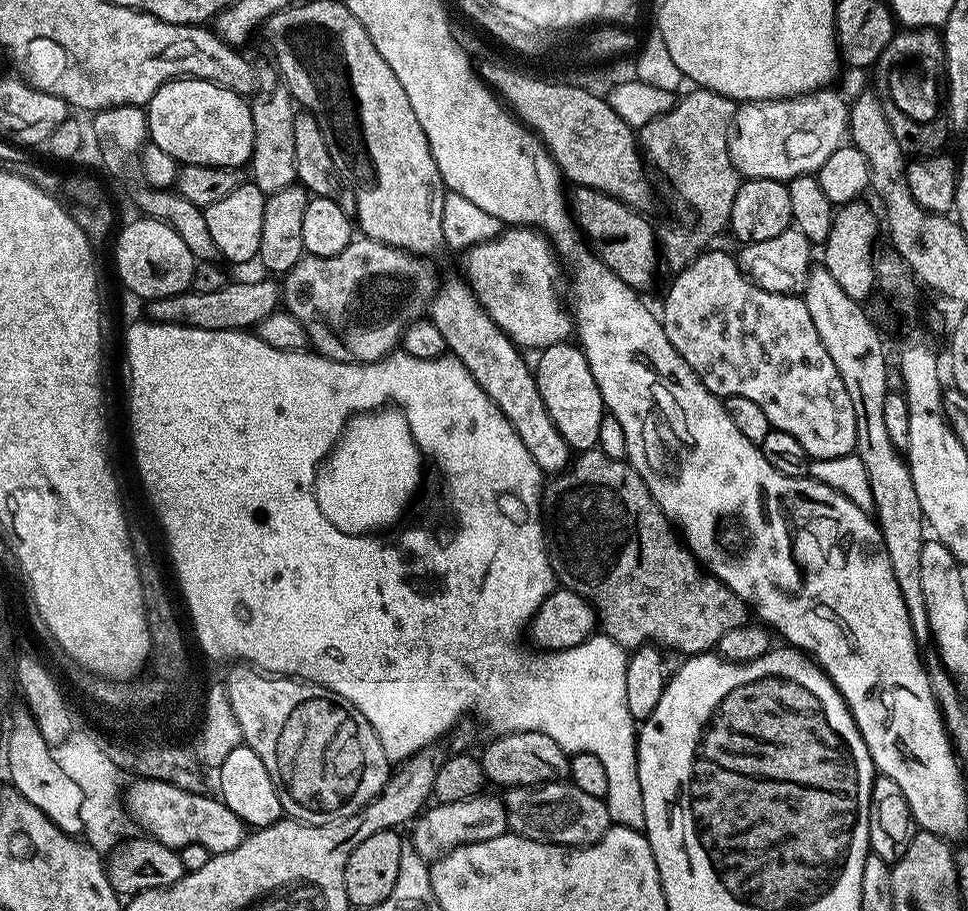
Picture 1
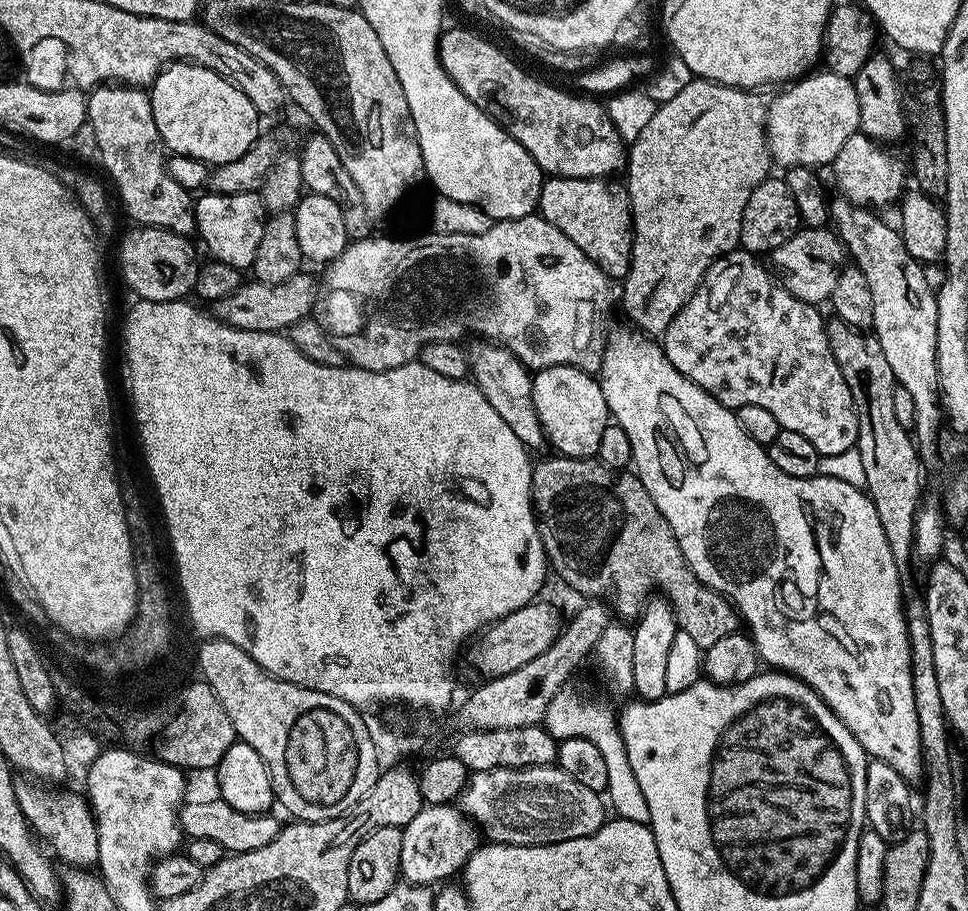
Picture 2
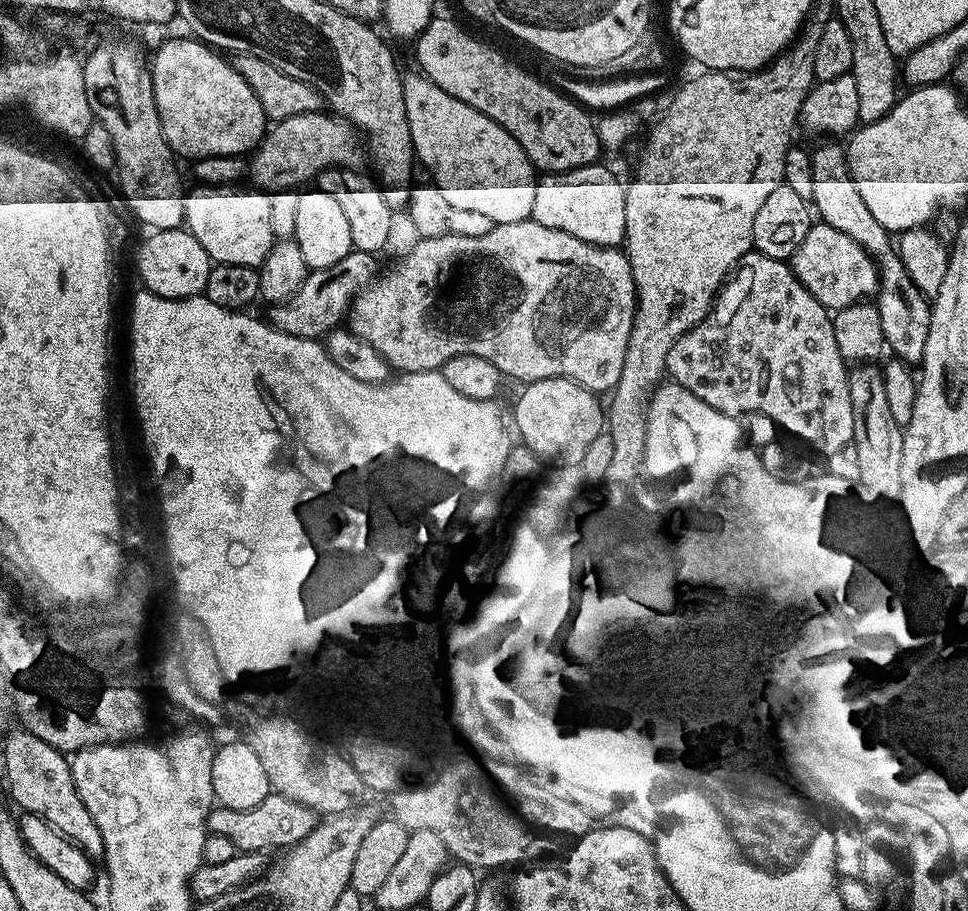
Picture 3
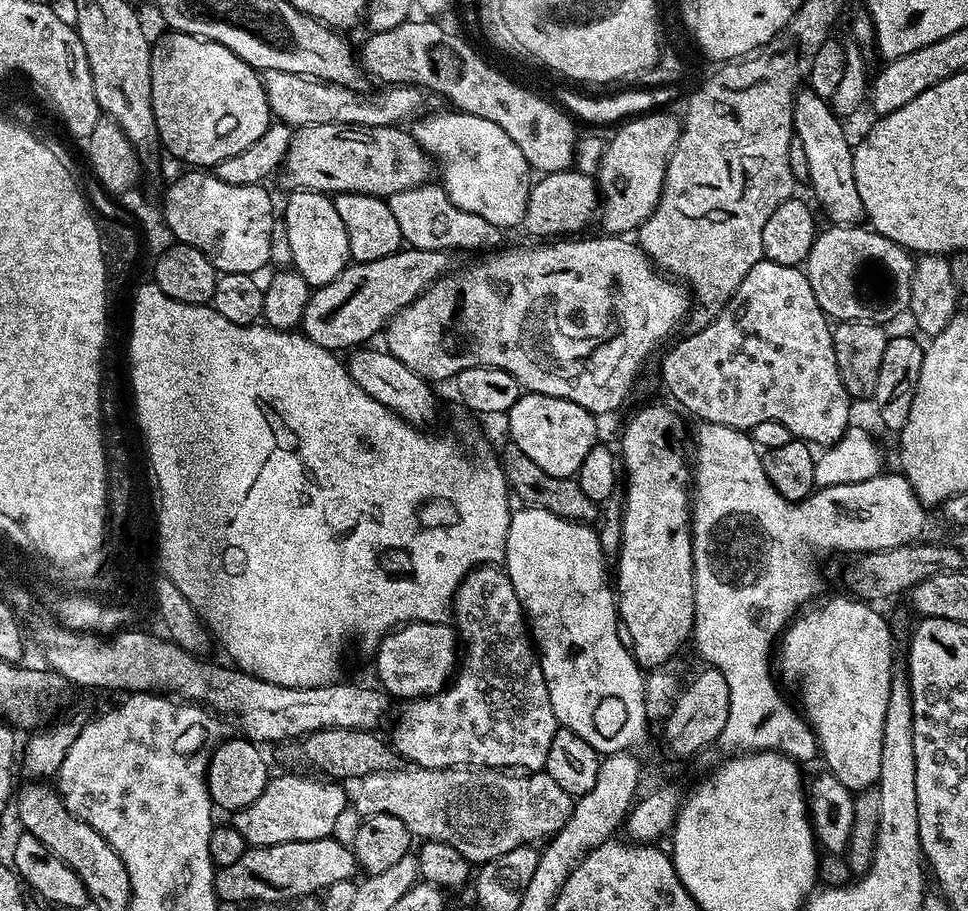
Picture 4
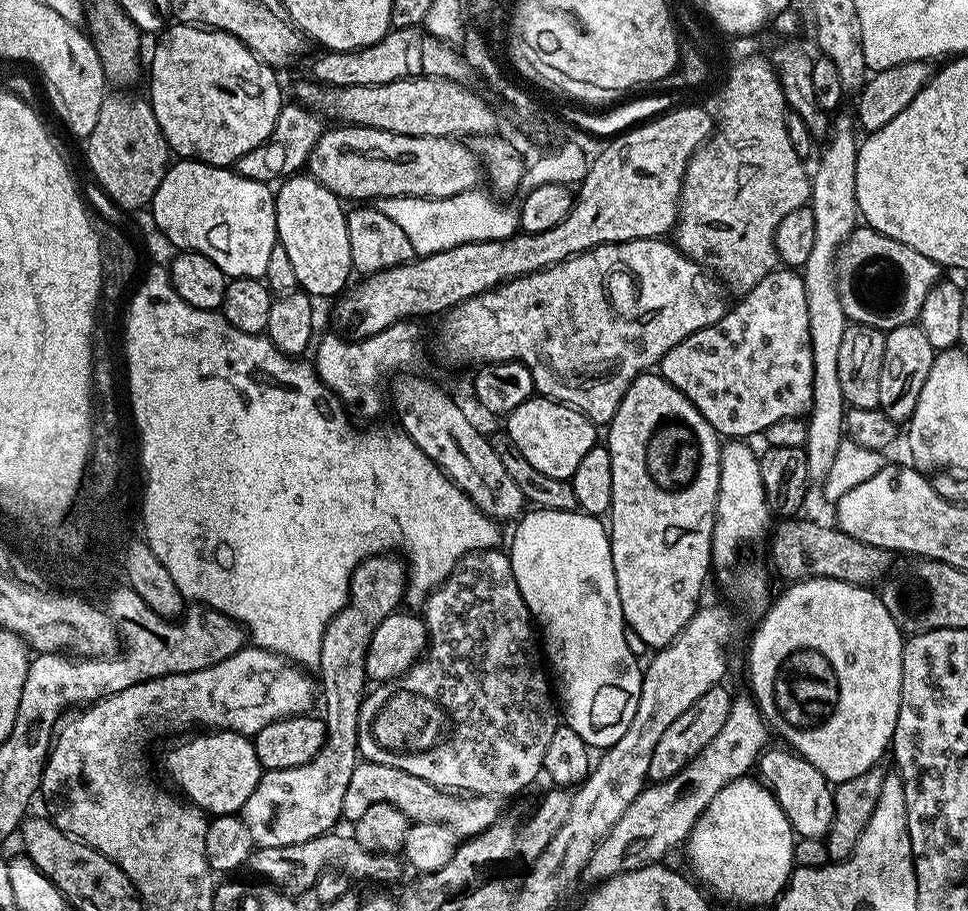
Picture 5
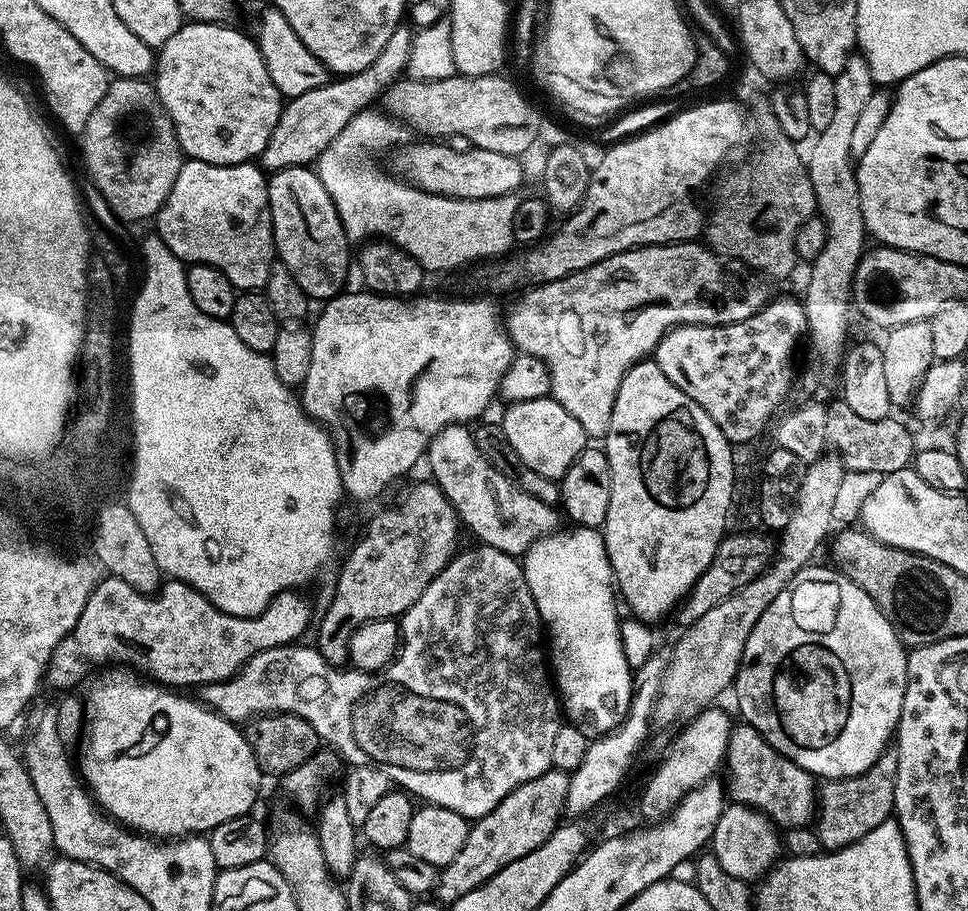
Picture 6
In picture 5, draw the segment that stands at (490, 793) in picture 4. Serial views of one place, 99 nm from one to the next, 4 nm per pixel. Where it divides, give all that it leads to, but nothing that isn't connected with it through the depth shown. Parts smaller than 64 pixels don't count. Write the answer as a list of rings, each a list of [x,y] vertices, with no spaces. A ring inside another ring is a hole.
[[[369,760],[357,763],[350,777],[350,786],[346,789],[346,799],[342,802],[343,819],[354,822],[362,818],[370,806],[378,806],[378,802],[398,806],[398,810],[402,810],[402,814],[406,814],[412,824],[438,822],[450,826],[450,830],[454,830],[461,838],[482,834],[502,816],[501,801],[491,796],[449,792],[447,788],[439,788],[422,778],[414,778],[414,774],[406,774],[406,770],[398,770],[398,766],[382,766]]]

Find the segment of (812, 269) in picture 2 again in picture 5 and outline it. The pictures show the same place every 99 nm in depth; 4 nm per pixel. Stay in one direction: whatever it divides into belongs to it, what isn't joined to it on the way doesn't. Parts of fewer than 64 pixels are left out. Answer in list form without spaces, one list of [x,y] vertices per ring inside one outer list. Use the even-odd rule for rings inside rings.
[[[857,226],[846,238],[846,242],[836,252],[836,290],[842,302],[842,310],[849,321],[854,324],[865,324],[871,328],[878,328],[887,333],[891,328],[906,326],[919,317],[922,302],[926,294],[941,279],[942,269],[926,254],[918,254],[910,246],[898,242],[881,232],[875,232],[867,226]]]

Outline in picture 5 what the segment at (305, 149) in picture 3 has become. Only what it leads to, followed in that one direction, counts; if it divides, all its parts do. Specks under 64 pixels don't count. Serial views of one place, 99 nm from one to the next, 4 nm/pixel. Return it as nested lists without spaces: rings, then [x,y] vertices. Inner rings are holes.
[[[355,126],[325,130],[310,150],[306,172],[344,202],[379,202],[399,196],[441,200],[471,193],[482,180],[480,158],[463,139],[390,134]]]

